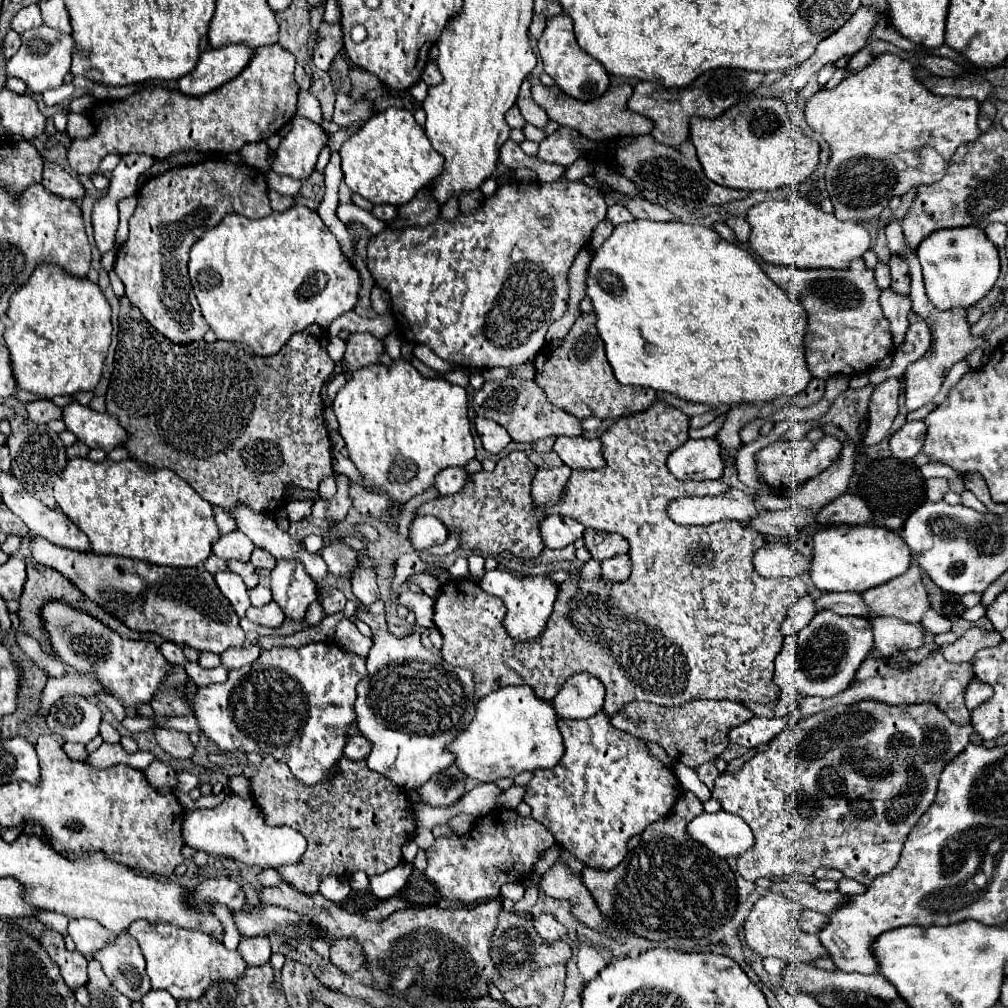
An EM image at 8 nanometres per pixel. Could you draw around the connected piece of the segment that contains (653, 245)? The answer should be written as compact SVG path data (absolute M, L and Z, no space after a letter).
M637 219L637 221L615 227L613 235L593 255L589 277L587 277L587 295L593 301L593 311L597 315L597 329L605 343L607 359L613 367L617 381L623 385L651 387L661 393L671 393L689 403L703 403L709 407L719 407L719 405L733 407L741 403L763 405L763 403L773 401L779 395L793 397L801 393L809 383L809 367L805 361L805 345L803 345L803 337L807 331L805 309L801 307L801 303L789 299L789 295L785 295L785 291L781 291L781 287L777 287L765 275L761 265L755 261L755 257L751 257L747 249L741 249L729 241L723 241L709 227L681 223L681 221L655 223L655 221L645 221L645 219Z

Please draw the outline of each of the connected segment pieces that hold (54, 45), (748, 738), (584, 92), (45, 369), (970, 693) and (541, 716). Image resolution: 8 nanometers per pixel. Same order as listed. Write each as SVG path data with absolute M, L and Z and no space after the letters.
M41 25L37 29L29 29L21 35L21 49L17 55L13 55L7 61L7 75L9 77L19 77L27 83L27 87L33 93L43 93L47 89L57 89L63 85L65 75L71 71L71 57L73 57L73 35L53 31L47 25Z
M791 715L781 719L765 719L765 717L751 717L743 725L729 731L729 739L743 747L757 747L769 743L777 733L785 731L793 721Z
M557 15L557 17L547 19L547 27L541 39L537 41L537 49L543 59L545 73L551 75L557 81L557 85L561 87L561 91L565 91L569 97L579 99L579 101L593 101L609 89L607 71L591 55L579 49L575 35L573 35L573 21L567 15Z
M43 263L33 271L29 283L13 293L7 317L9 325L5 327L5 343L11 353L13 373L21 389L33 391L47 399L55 395L75 395L79 391L95 389L103 375L103 365L113 331L111 305L97 283L85 277L69 275L69 271L65 271L63 267Z
M973 679L967 687L967 695L965 695L965 705L969 711L973 711L975 707L983 705L985 699L991 699L991 687L985 683L979 683L979 679Z
M517 685L517 687L503 687L499 691L489 693L477 703L477 715L471 721L471 725L455 737L455 741L447 747L457 759L455 765L465 771L467 777L477 779L481 783L495 781L499 777L515 777L523 771L535 771L535 769L553 769L555 763L561 759L565 745L561 731L557 727L557 711L553 711L553 705L541 697L531 687Z

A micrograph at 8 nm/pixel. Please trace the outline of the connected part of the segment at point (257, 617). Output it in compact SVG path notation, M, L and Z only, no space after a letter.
M267 603L265 607L249 607L249 611L245 613L245 617L257 625L263 625L263 627L271 627L271 629L277 629L283 625L285 621L285 613L281 611L281 607L277 607L277 603Z

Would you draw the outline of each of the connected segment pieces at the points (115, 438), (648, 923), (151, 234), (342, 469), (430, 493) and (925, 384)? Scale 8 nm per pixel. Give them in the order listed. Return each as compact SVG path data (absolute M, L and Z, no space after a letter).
M71 401L63 407L61 419L67 431L71 431L89 449L111 451L119 447L123 439L127 439L127 433L115 417L107 413L97 413L91 407L85 407L77 401Z
M685 791L669 817L643 831L641 843L627 853L621 865L611 871L591 867L581 871L583 885L609 921L639 937L665 941L675 937L705 937L709 935L709 921L713 931L735 915L737 885L727 861L711 855L685 833L687 823L699 813L703 813L701 801L691 791Z
M207 159L205 163L183 165L151 177L137 193L137 209L129 219L129 239L117 253L115 273L123 281L129 301L171 343L199 341L209 331L189 283L187 263L193 243L227 213L241 213L249 219L273 213L267 197L267 179L261 171L233 165L225 159Z
M333 451L333 471L335 471L335 473L343 473L343 475L347 475L347 477L353 479L353 483L357 483L357 485L363 485L363 481L361 481L361 473L355 471L353 461L351 461L351 459L345 459L339 451Z
M429 489L420 495L414 496L404 504L402 513L398 518L399 533L403 537L408 538L409 527L412 521L414 520L414 518L416 517L416 514L415 514L416 509L418 509L421 505L423 505L427 501L435 499L438 496L439 494L437 493L437 491L435 491L435 489Z
M891 221L887 227L885 227L885 235L887 235L887 243L889 243L889 249L891 253L897 253L897 255L905 255L907 263L909 263L909 273L911 273L911 301L913 301L913 311L919 313L925 323L929 323L929 329L931 329L931 347L929 351L925 353L925 357L921 361L915 361L907 367L905 371L905 379L903 379L903 385L905 385L905 409L907 411L915 411L919 407L923 407L925 403L931 403L933 397L939 393L941 385L943 385L943 379L947 375L947 371L953 367L953 363L965 359L973 349L977 347L983 347L985 351L991 351L991 345L985 343L981 337L971 337L969 333L969 323L965 321L965 313L967 309L957 309L957 311L937 311L927 295L925 295L925 287L923 287L923 275L921 275L921 265L919 265L919 259L913 251L909 251L905 247L905 237L903 237L903 229L901 229L901 221Z

